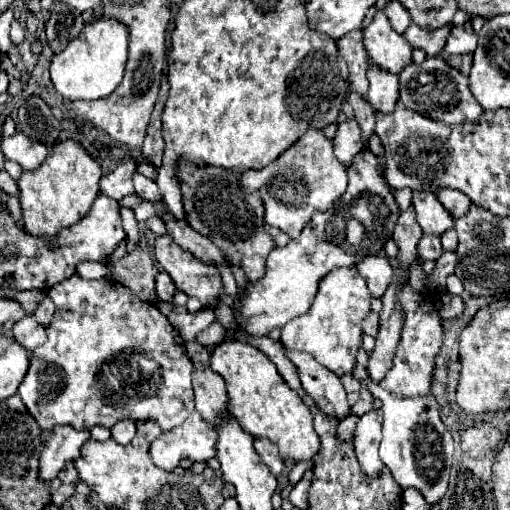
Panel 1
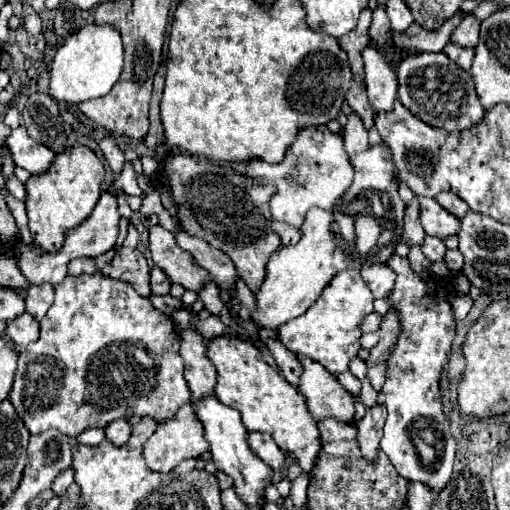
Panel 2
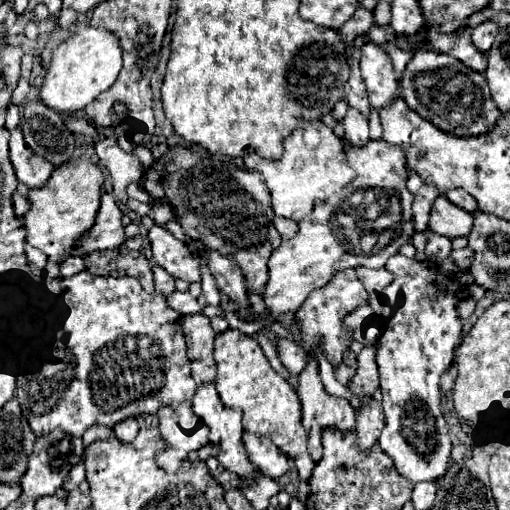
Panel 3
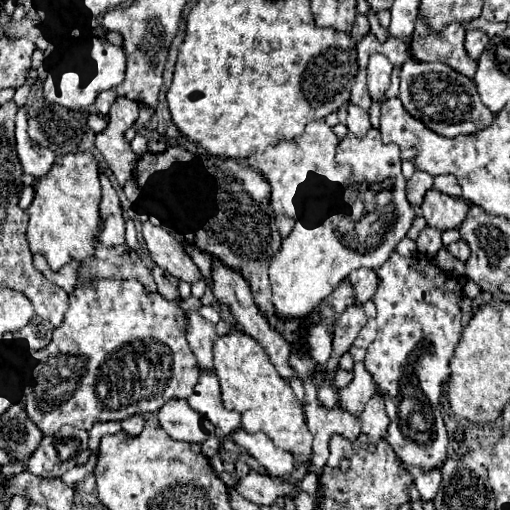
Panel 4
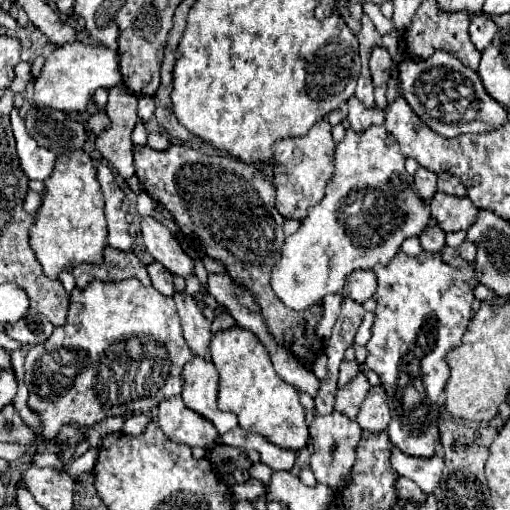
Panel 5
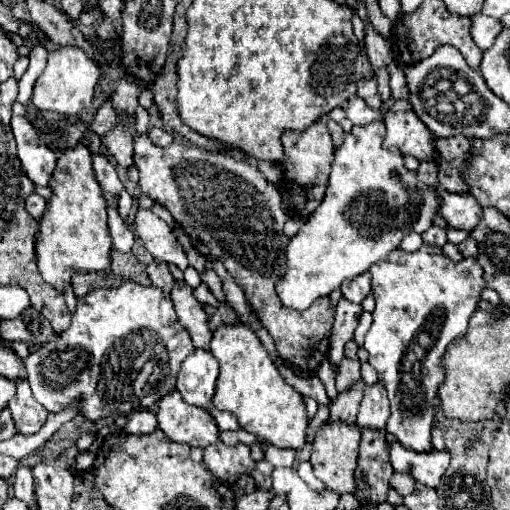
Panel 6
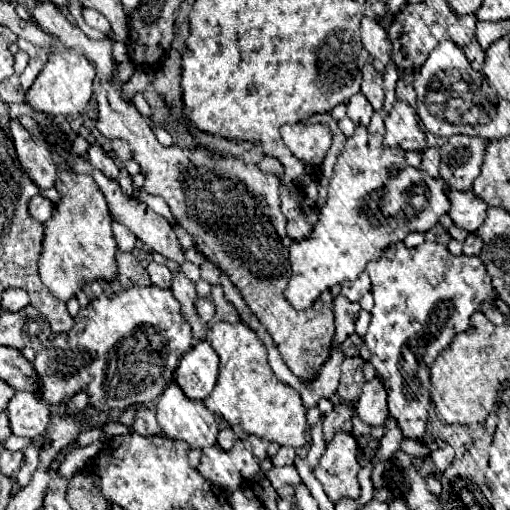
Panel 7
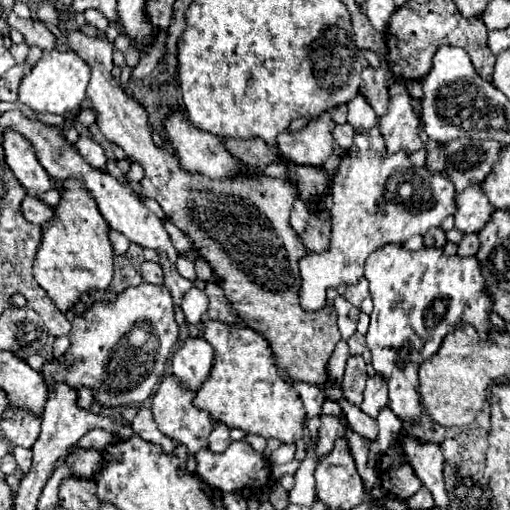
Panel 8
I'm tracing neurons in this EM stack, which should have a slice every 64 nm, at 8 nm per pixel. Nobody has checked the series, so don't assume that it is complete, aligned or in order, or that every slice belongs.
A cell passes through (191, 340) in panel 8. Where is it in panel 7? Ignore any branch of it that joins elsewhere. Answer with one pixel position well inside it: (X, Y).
(197, 374)

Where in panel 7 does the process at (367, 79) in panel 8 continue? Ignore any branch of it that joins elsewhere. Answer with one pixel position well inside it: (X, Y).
(372, 89)

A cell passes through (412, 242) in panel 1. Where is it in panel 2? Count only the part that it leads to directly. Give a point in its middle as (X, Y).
(414, 234)

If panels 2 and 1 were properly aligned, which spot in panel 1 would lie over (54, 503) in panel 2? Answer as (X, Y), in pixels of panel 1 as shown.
(64, 494)

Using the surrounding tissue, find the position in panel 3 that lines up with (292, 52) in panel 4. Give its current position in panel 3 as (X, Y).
(279, 42)

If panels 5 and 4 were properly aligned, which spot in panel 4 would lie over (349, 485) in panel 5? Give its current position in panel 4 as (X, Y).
(351, 487)

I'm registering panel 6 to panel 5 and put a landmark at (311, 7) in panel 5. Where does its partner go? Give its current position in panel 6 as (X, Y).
(311, 7)

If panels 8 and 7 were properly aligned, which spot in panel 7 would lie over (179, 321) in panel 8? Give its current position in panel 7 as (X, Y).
(188, 321)

